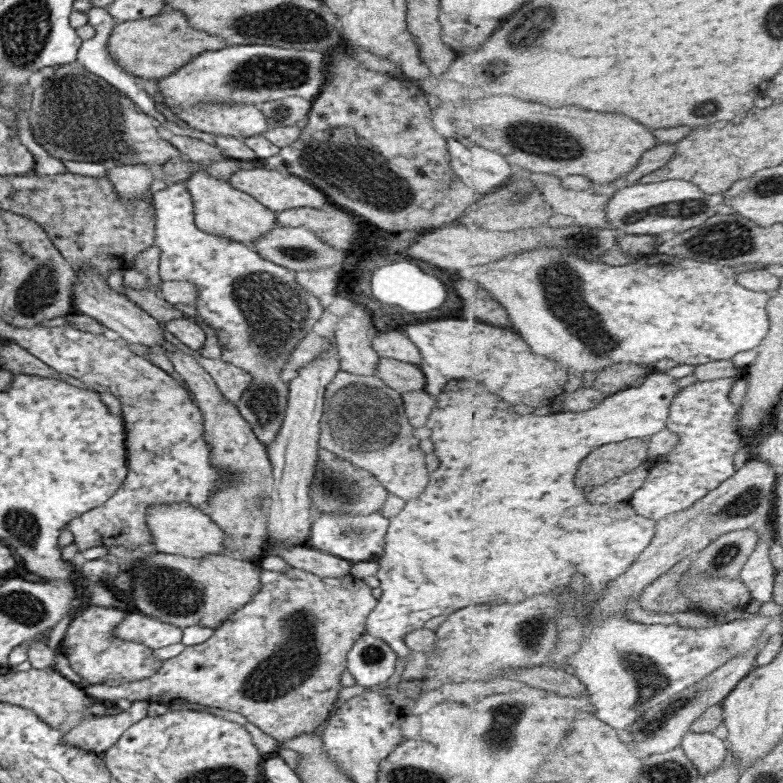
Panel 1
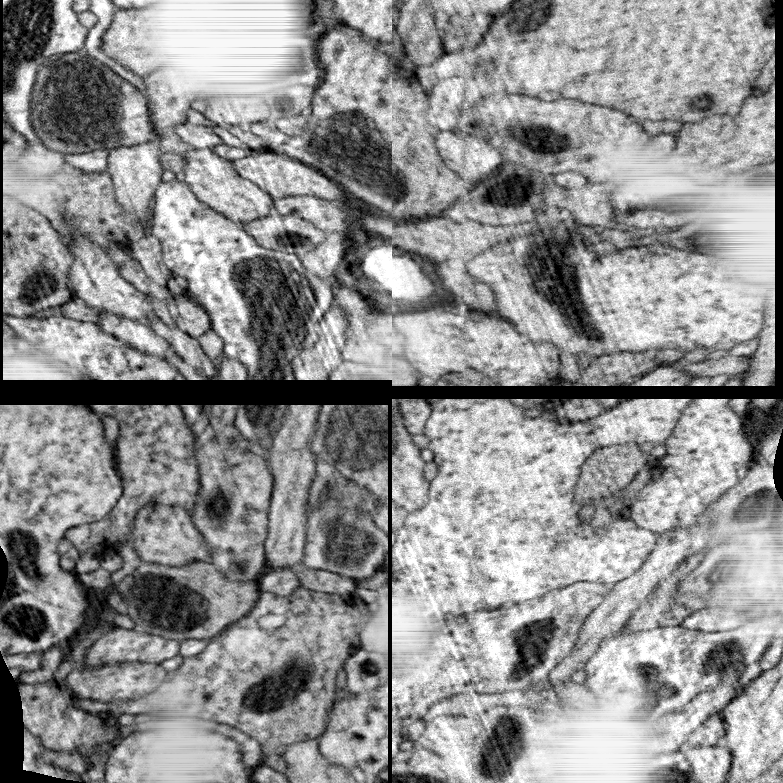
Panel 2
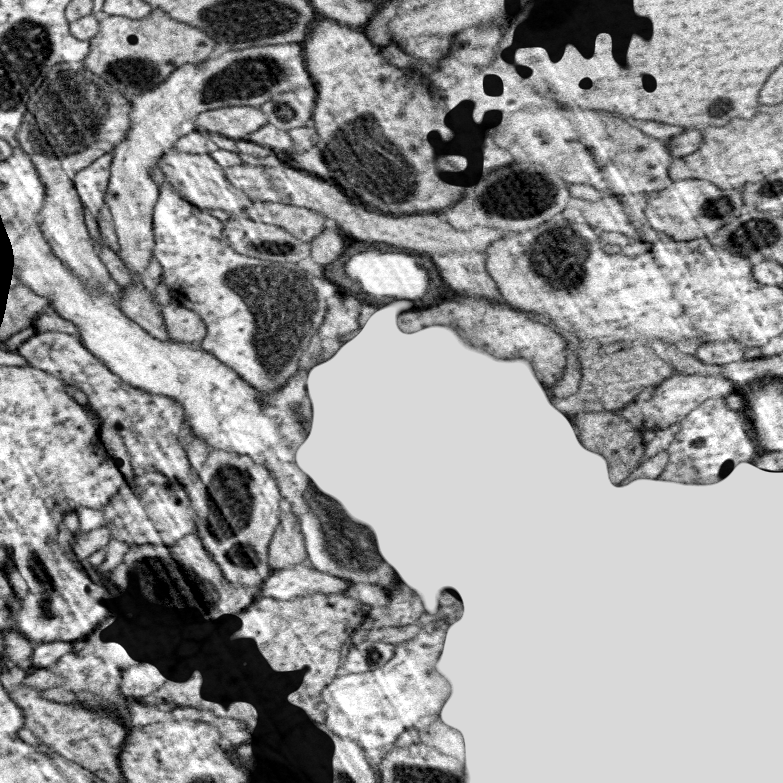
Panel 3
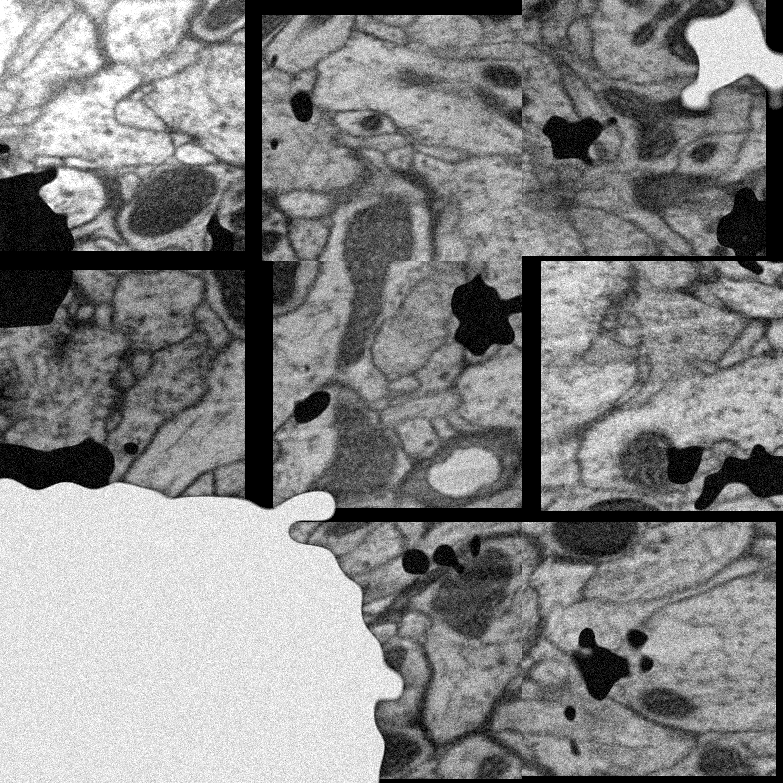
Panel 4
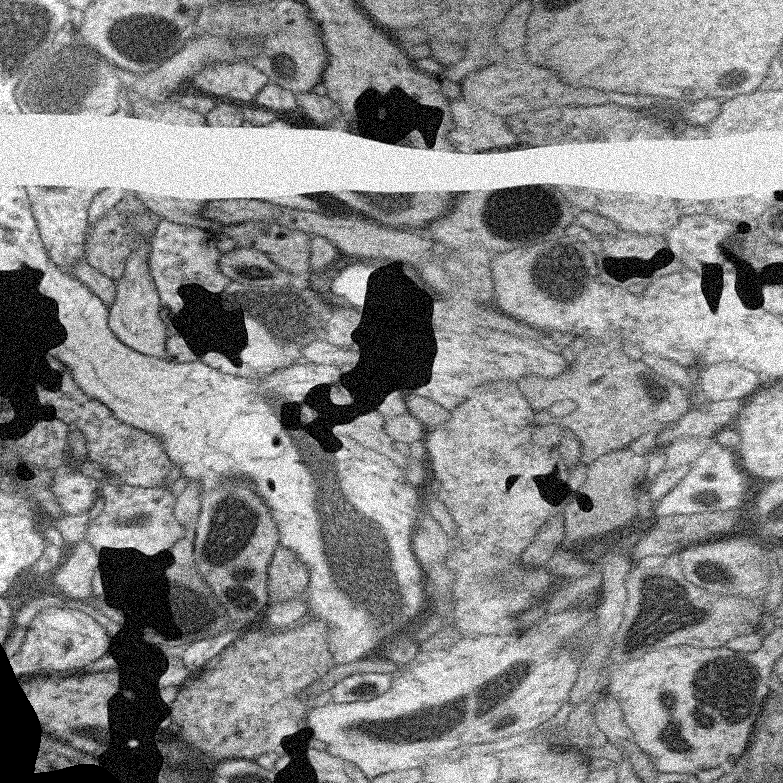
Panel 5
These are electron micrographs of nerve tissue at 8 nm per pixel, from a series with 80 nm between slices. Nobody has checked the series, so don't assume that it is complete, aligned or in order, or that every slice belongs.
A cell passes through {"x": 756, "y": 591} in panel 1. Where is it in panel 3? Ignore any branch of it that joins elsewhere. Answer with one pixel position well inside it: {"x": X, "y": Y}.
{"x": 716, "y": 447}

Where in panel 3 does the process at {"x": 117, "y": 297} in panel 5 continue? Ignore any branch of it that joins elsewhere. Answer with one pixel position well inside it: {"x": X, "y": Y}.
{"x": 245, "y": 78}

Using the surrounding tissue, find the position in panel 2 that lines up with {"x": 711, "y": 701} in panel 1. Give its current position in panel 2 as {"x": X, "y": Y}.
{"x": 711, "y": 708}

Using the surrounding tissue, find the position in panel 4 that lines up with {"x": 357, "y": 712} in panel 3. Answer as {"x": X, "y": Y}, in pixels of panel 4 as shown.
{"x": 348, "y": 71}

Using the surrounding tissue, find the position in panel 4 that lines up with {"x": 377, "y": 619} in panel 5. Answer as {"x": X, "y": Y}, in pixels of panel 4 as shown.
{"x": 389, "y": 181}

